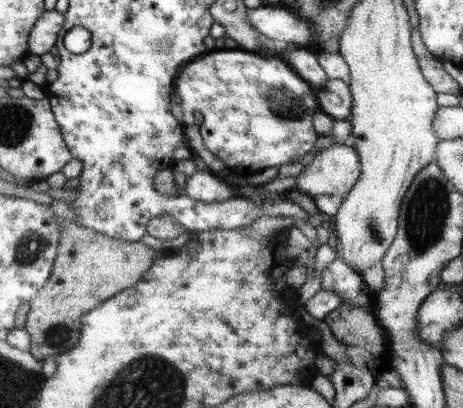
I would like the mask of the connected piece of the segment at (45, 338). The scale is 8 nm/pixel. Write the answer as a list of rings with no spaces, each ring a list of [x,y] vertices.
[[[58,218],[57,222],[60,235],[52,273],[48,283],[29,301],[31,306],[24,327],[31,335],[29,352],[42,361],[46,357],[56,359],[58,354],[72,349],[81,336],[81,317],[109,297],[132,288],[161,255],[159,250],[141,241],[106,237],[71,219]]]

